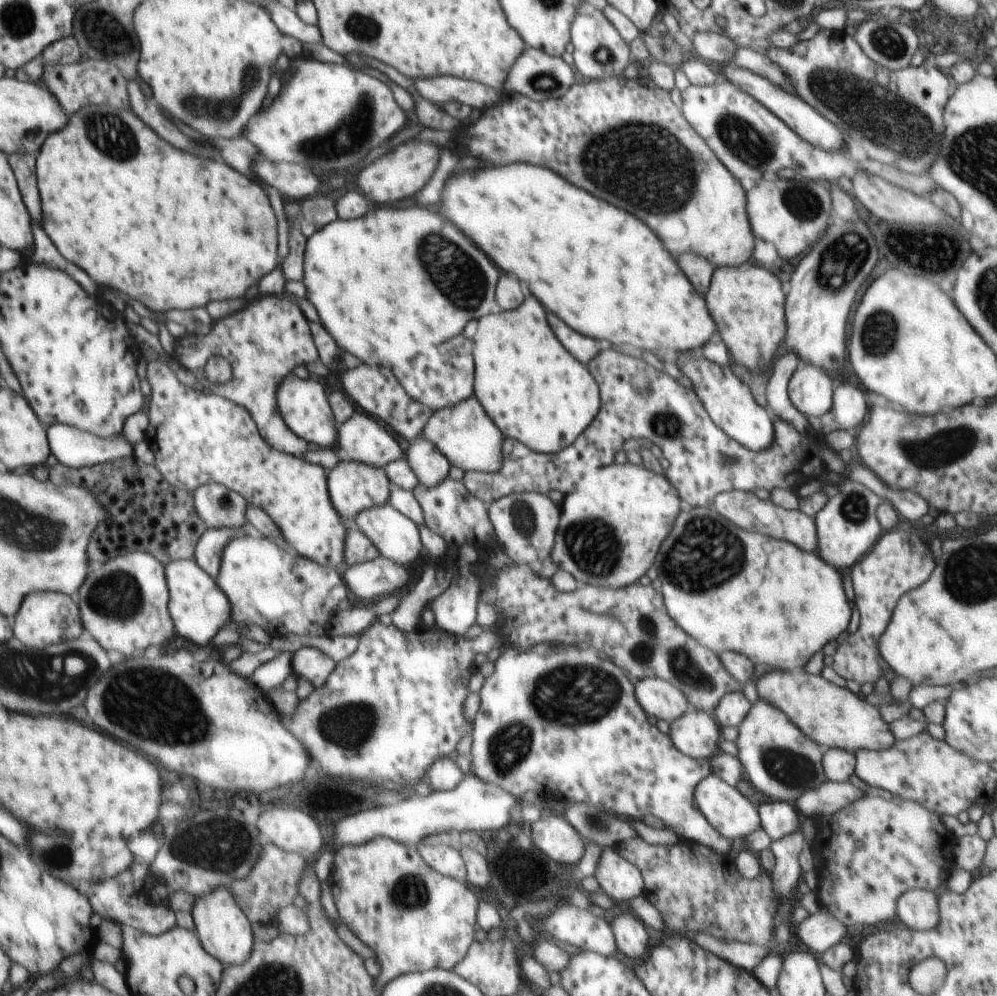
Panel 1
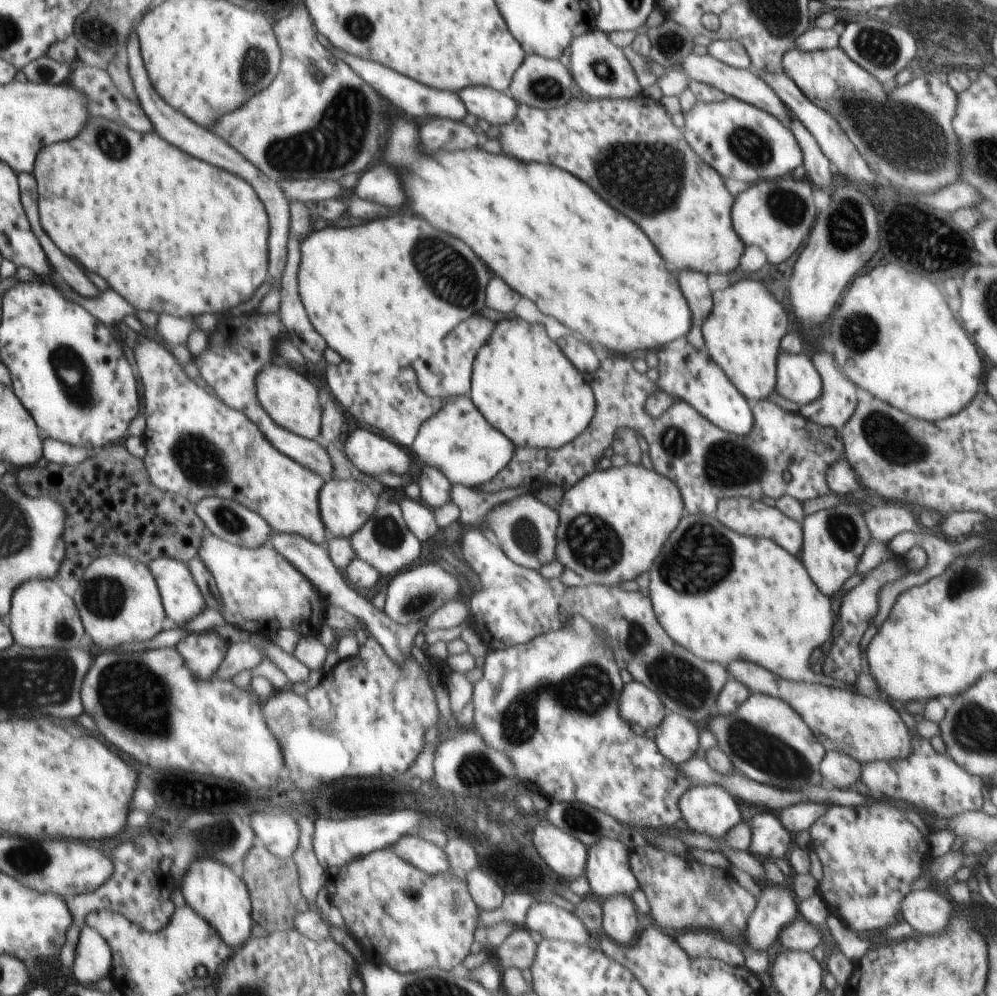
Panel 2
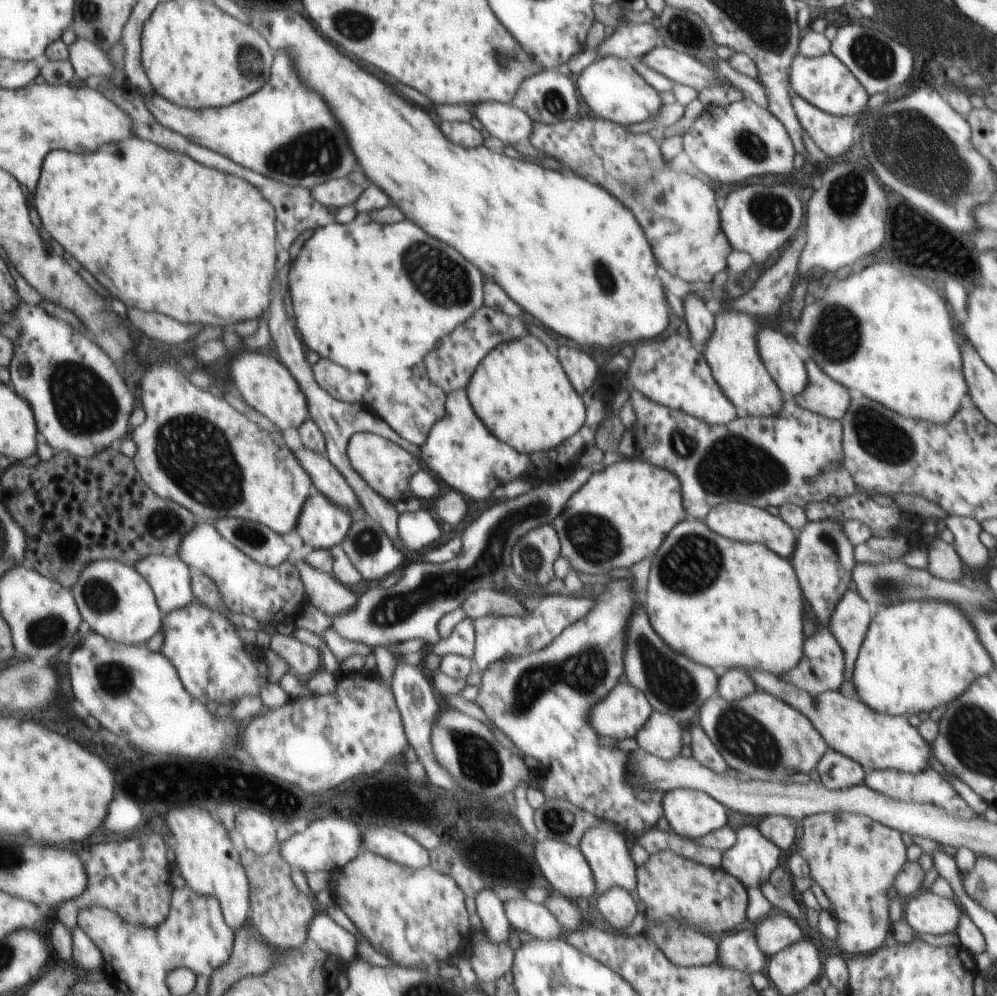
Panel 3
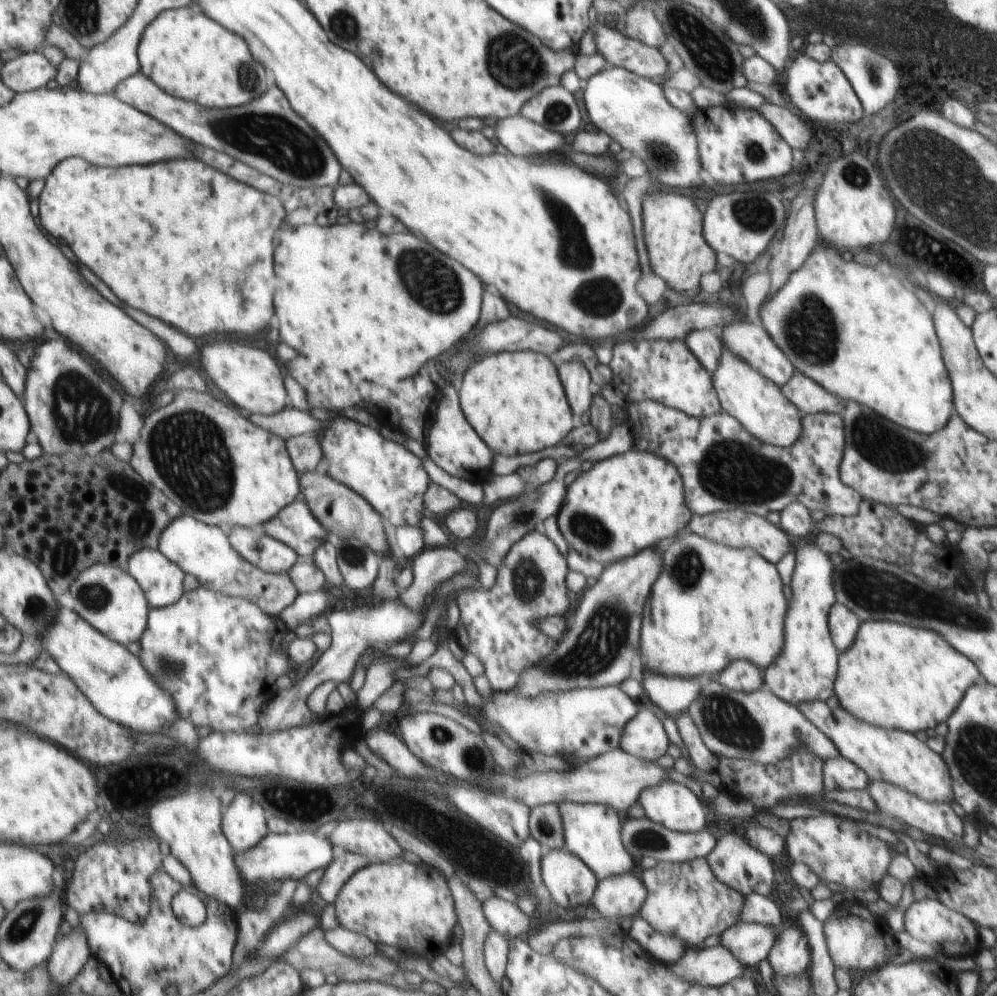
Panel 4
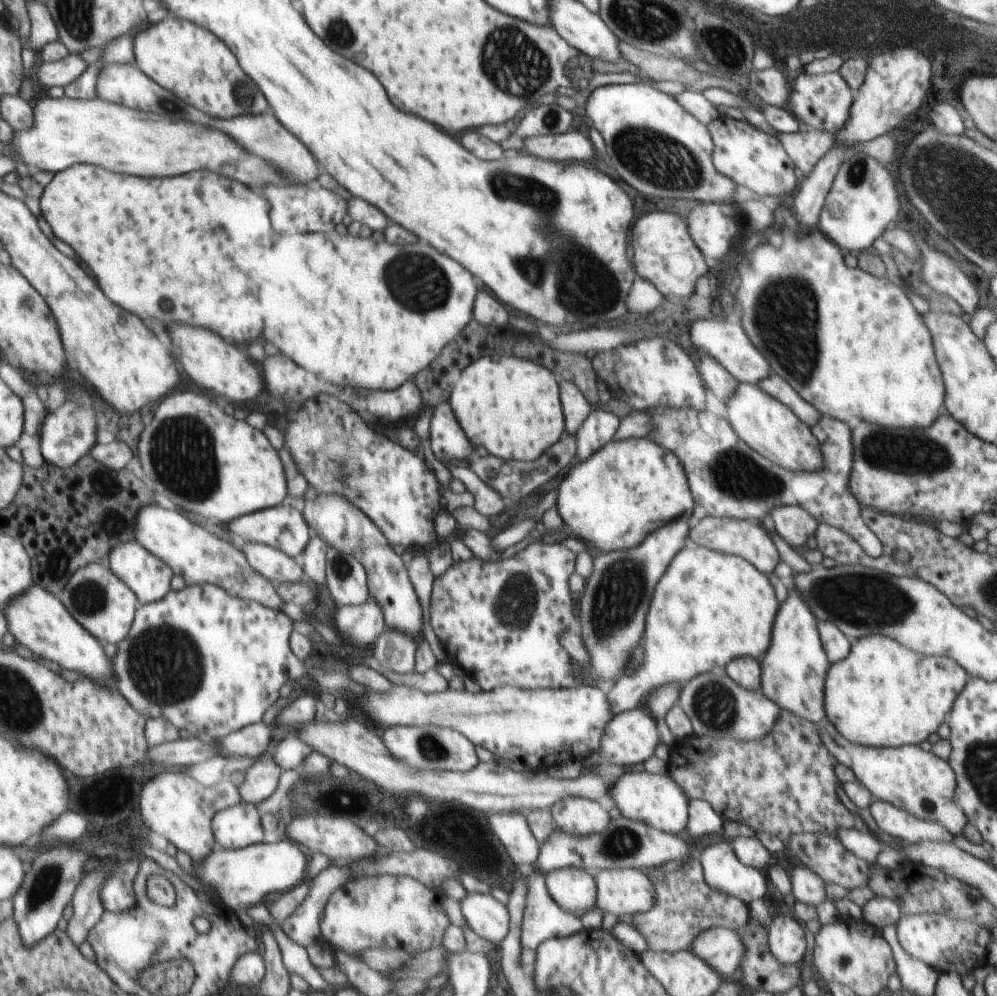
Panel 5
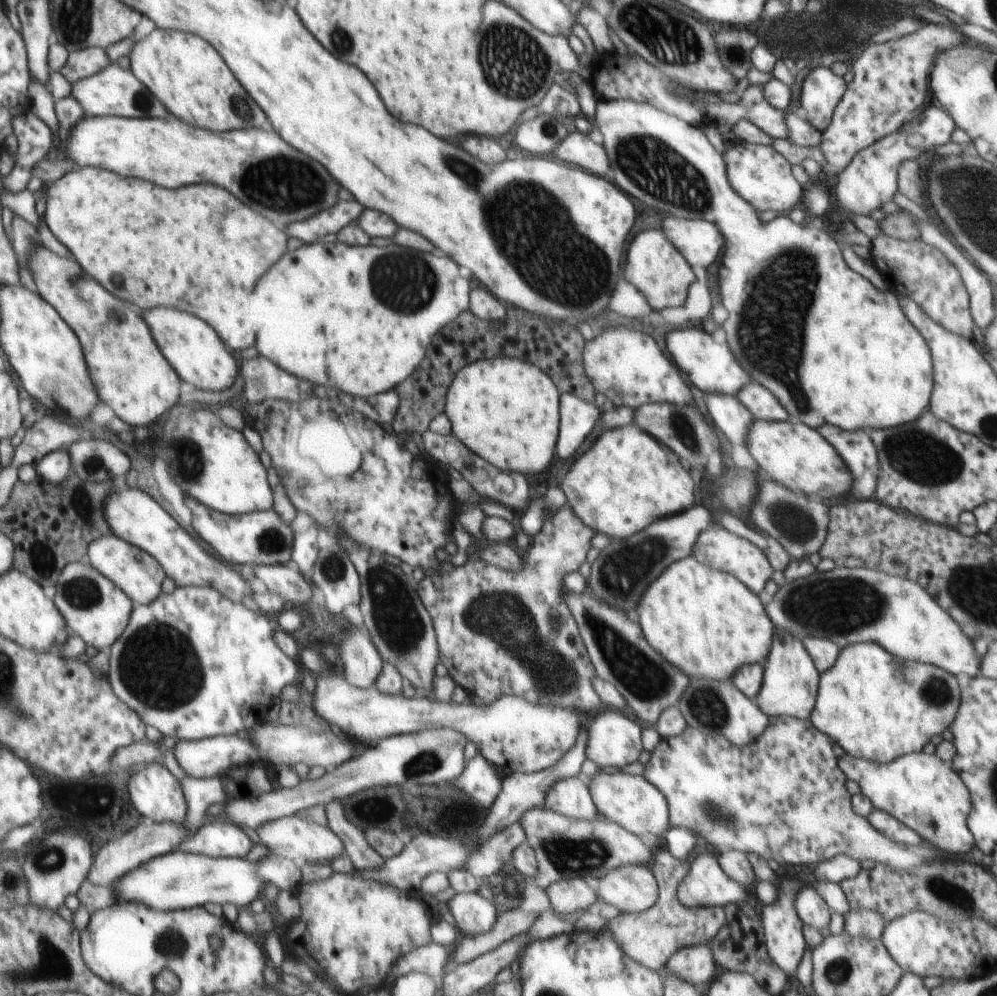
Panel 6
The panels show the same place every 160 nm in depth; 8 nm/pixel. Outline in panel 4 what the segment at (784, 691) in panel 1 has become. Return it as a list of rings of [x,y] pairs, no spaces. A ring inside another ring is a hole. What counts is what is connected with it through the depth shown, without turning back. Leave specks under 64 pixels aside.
[[[822,700],[802,702],[802,704],[798,704],[797,708],[820,732],[826,731],[828,738],[834,742],[841,756],[860,768],[868,776],[869,781],[884,780],[922,800],[928,800],[928,802],[951,804],[952,800],[955,800],[952,778],[950,778],[946,762],[926,742],[919,740],[916,734],[872,726],[872,724],[862,722],[862,720],[854,718],[852,714],[848,714],[840,704],[838,707],[832,708],[832,712],[828,712],[830,718],[826,722],[827,712]]]

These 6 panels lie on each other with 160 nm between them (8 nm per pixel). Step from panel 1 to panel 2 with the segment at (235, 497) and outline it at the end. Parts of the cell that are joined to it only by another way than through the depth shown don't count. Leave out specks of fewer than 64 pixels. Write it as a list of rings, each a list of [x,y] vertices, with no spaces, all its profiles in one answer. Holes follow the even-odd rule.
[[[210,497],[202,499],[195,511],[207,531],[241,547],[262,547],[276,532],[259,514],[236,501]]]

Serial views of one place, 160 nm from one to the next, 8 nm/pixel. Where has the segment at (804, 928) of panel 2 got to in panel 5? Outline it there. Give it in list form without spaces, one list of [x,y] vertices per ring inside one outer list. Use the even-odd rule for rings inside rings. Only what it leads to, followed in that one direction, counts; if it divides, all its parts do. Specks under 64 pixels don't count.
[[[714,927],[702,932],[692,942],[692,954],[698,954],[706,964],[716,968],[722,979],[739,975],[740,962],[744,958],[744,944],[738,929]]]

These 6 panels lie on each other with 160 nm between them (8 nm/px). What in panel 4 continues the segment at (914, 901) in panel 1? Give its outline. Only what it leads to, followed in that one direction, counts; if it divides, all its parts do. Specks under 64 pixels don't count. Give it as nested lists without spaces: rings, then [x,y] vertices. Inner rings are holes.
[[[925,898],[910,904],[904,916],[904,926],[910,936],[932,943],[937,949],[957,955],[958,958],[973,956],[974,950],[980,949],[977,926],[964,914],[952,910],[948,904],[942,904],[939,899]]]

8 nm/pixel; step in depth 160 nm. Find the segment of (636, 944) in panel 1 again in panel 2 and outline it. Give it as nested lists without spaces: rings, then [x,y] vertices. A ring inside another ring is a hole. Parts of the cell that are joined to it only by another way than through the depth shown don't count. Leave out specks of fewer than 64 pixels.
[[[614,895],[601,904],[604,931],[621,945],[632,942],[638,930],[637,908],[631,898],[631,895]]]

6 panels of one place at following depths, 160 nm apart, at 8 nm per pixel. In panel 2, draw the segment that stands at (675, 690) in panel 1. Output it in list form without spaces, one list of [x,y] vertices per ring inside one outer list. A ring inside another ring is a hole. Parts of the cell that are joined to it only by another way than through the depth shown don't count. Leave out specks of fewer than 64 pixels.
[[[638,681],[624,683],[619,696],[619,714],[630,726],[656,728],[668,712],[661,698]]]

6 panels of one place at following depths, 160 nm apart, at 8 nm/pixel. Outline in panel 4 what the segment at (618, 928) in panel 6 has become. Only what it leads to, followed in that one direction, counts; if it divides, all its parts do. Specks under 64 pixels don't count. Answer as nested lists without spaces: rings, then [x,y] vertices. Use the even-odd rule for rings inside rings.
[[[705,858],[688,860],[687,862],[661,862],[654,868],[648,870],[640,869],[639,877],[642,884],[646,886],[646,900],[642,904],[639,916],[647,923],[662,932],[662,934],[672,934],[688,942],[691,948],[701,948],[704,940],[709,937],[724,933],[728,928],[735,926],[740,921],[740,914],[744,907],[745,898],[740,892],[722,884],[714,877],[714,872]]]

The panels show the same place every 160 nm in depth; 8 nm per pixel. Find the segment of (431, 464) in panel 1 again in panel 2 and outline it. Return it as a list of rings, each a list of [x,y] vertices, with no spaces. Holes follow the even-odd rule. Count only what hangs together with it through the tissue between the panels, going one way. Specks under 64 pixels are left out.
[[[423,465],[420,472],[421,475],[417,483],[421,490],[422,502],[432,509],[453,502],[451,497],[451,488],[453,486],[447,476],[442,474],[442,471]]]

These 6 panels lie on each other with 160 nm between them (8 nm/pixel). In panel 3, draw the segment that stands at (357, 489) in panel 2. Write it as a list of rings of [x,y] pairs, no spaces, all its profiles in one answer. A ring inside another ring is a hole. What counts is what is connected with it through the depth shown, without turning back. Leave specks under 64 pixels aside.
[[[311,492],[298,516],[296,534],[312,548],[331,550],[344,542],[355,517],[348,510],[334,506],[324,494]]]

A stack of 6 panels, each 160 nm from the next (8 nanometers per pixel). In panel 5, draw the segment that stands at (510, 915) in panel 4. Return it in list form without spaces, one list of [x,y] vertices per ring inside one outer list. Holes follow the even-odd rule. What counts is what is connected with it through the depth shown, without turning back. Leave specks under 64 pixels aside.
[[[467,893],[461,901],[463,918],[480,938],[498,945],[510,930],[510,912],[489,894]]]

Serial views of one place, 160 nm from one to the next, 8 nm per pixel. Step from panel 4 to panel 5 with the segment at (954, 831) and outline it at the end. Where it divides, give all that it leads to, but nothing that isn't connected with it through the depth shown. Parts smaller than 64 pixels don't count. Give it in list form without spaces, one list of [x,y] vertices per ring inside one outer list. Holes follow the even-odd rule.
[[[873,799],[870,814],[876,826],[883,833],[907,843],[920,844],[920,842],[952,842],[955,837],[948,832],[940,822],[934,820],[920,820],[915,815],[902,810],[890,802]]]

